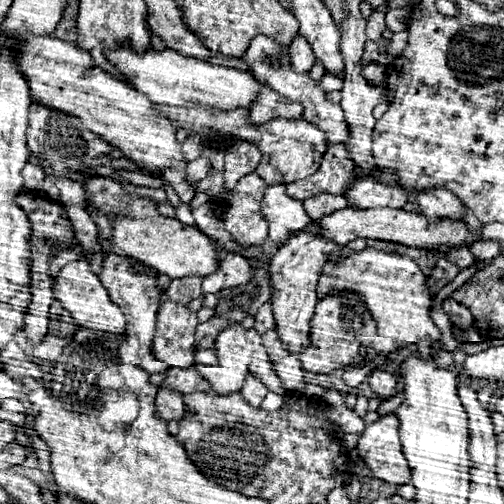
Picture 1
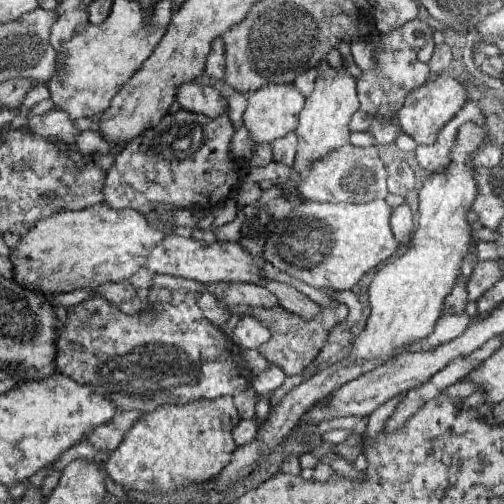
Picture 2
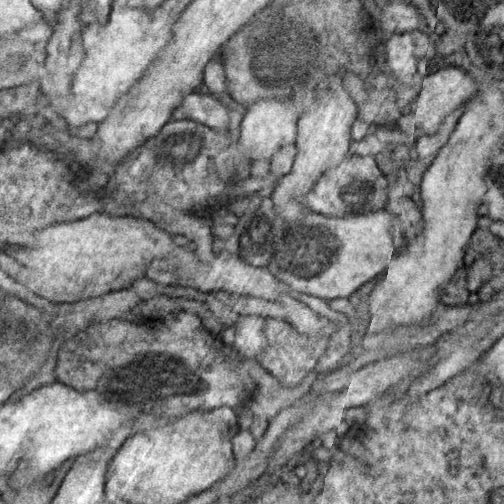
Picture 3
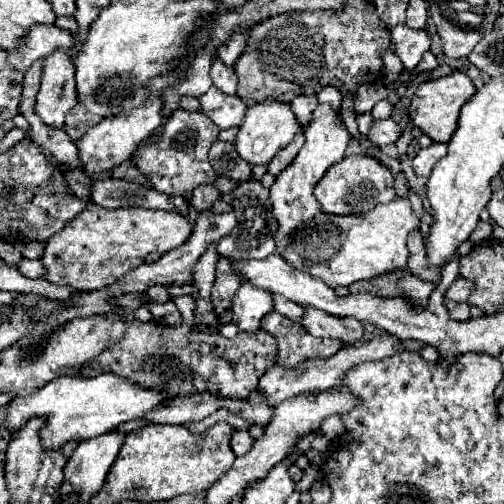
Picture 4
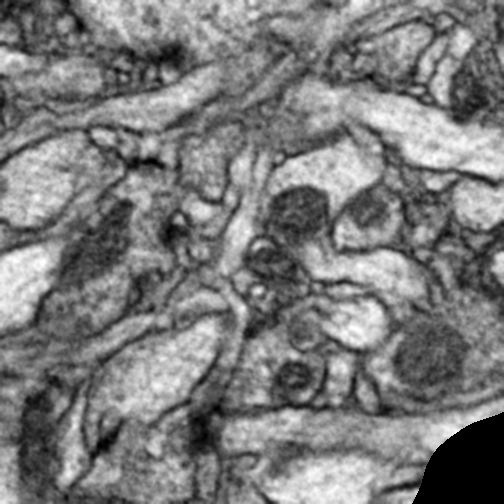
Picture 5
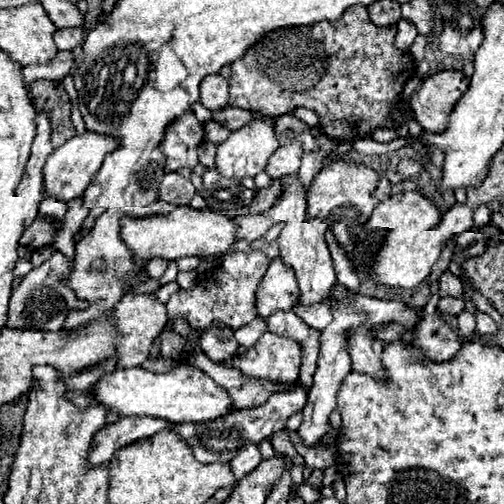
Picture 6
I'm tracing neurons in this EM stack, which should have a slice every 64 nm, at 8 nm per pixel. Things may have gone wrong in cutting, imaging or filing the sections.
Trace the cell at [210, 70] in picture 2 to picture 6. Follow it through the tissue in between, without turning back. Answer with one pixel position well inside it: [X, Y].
[214, 91]

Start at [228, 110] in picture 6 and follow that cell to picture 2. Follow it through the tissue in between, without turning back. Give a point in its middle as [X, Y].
[200, 98]

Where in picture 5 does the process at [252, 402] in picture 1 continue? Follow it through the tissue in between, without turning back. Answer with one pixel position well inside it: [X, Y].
[401, 313]

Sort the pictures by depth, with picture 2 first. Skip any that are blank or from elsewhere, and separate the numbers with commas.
2, 3, 5, 4, 1, 6

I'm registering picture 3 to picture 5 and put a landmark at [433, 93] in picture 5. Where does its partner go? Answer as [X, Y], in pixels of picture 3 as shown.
[493, 208]

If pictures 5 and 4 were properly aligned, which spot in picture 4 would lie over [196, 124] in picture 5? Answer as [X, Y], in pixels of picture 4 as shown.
[314, 377]

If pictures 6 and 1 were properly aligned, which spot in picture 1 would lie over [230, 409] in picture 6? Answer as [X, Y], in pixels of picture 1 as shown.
[272, 92]

